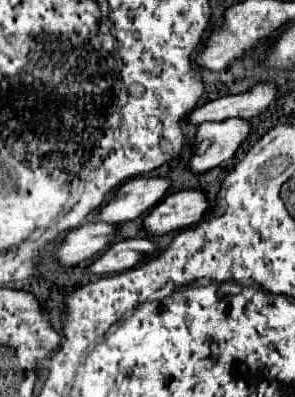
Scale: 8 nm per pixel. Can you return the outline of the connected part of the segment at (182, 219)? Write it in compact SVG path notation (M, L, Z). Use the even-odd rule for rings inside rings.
M197 189L167 195L143 219L143 229L147 231L147 235L153 235L153 237L187 229L189 225L195 225L201 221L207 207L209 205L205 195Z

